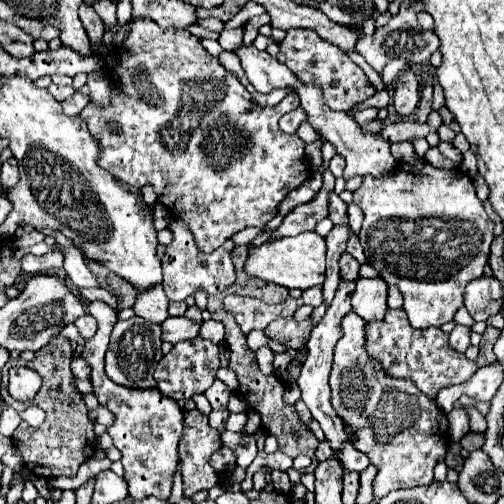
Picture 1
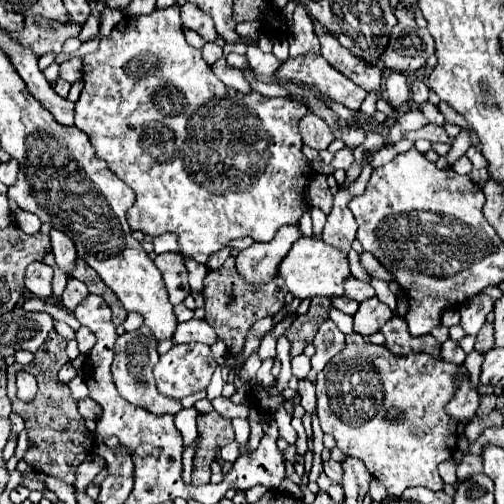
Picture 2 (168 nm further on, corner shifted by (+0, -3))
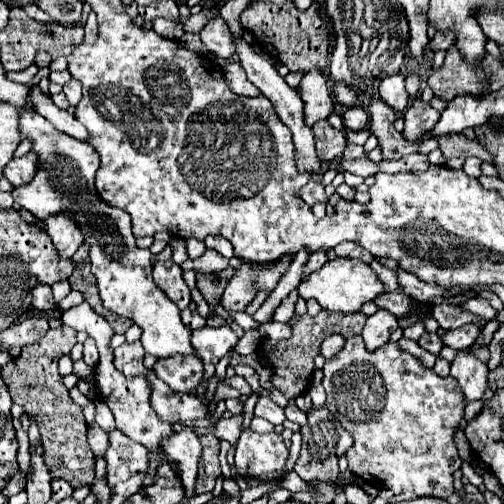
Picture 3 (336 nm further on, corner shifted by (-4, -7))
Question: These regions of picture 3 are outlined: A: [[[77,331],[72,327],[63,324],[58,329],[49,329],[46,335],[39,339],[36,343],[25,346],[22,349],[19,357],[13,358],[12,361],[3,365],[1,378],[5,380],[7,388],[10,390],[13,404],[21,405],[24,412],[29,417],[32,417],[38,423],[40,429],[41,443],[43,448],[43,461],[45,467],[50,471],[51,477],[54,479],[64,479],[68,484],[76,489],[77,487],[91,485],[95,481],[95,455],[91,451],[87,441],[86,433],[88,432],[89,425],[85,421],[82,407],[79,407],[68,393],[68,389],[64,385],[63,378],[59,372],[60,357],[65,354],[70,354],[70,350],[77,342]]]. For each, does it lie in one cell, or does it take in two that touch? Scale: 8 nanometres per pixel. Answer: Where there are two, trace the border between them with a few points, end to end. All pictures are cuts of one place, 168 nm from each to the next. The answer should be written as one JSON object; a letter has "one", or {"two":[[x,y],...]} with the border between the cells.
{"A":"one"}

